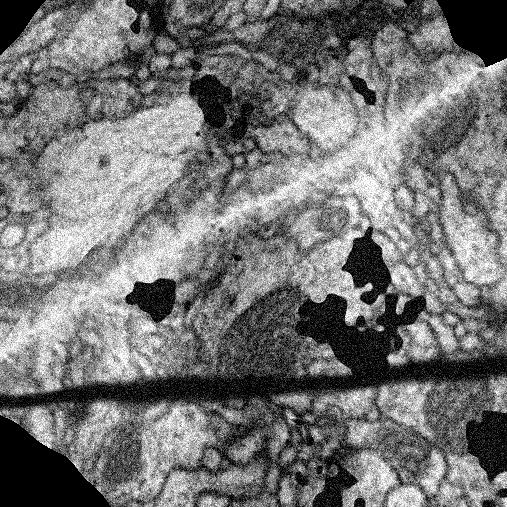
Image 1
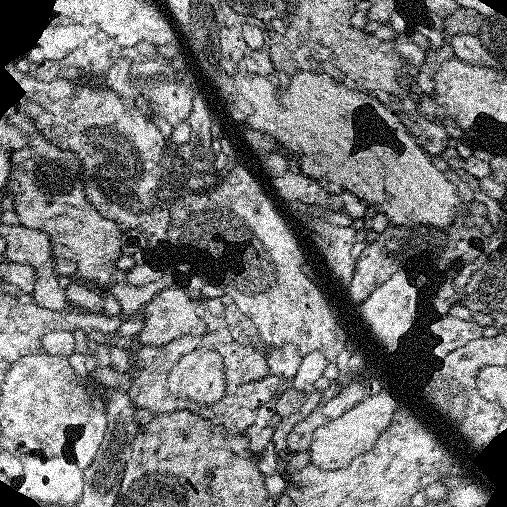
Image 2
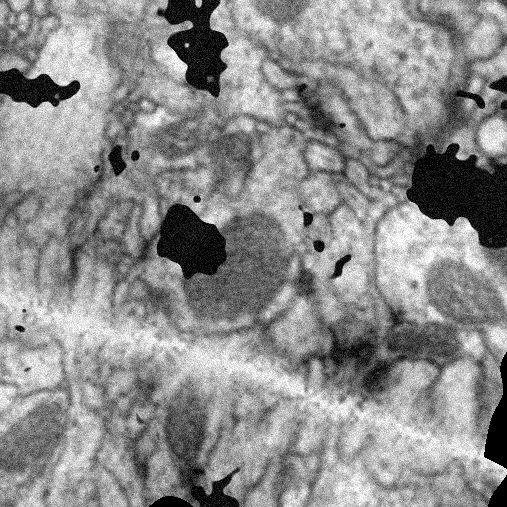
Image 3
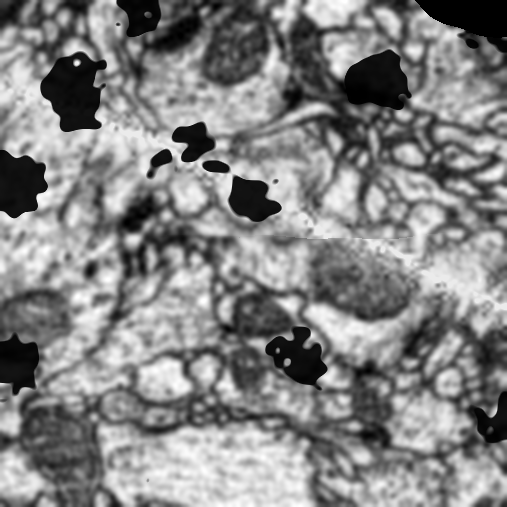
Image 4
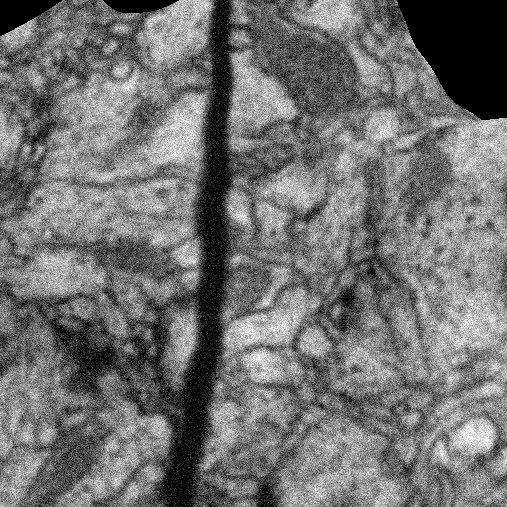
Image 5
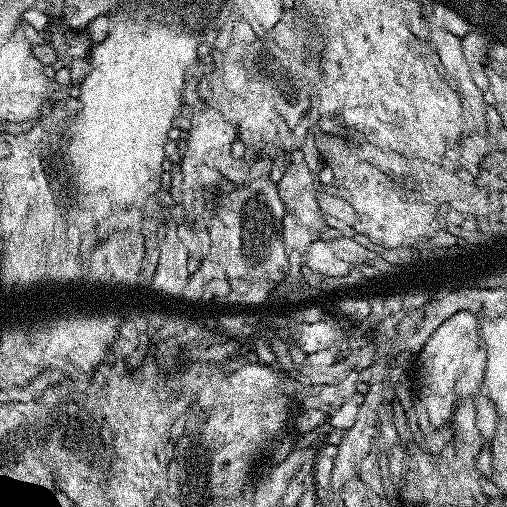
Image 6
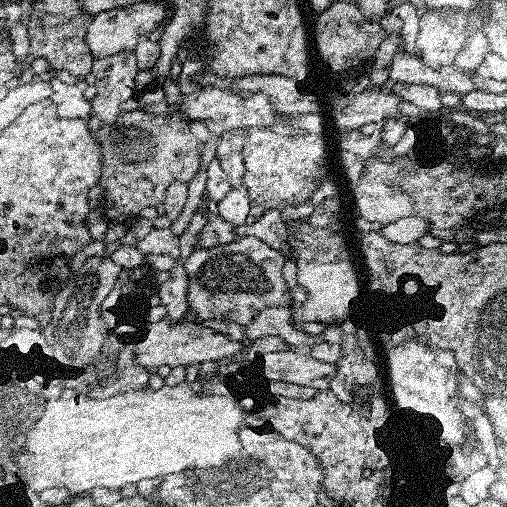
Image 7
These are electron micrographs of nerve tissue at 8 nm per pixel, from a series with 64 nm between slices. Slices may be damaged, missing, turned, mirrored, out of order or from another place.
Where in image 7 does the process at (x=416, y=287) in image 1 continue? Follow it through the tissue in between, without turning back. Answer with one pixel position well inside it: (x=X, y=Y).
(x=177, y=194)

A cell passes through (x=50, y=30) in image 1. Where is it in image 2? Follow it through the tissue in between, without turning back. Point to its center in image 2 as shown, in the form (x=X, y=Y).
(x=467, y=46)

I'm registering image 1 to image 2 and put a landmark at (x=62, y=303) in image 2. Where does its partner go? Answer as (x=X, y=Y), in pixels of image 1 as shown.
(x=249, y=473)

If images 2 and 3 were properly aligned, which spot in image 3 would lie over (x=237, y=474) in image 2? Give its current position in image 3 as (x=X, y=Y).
(x=405, y=225)

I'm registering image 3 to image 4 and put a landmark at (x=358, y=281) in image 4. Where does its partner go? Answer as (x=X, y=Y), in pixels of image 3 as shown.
(x=234, y=257)

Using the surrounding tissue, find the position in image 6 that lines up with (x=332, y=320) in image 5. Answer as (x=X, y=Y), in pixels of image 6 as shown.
(x=330, y=185)

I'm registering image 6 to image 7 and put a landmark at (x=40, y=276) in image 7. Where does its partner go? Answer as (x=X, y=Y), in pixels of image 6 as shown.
(x=313, y=49)

